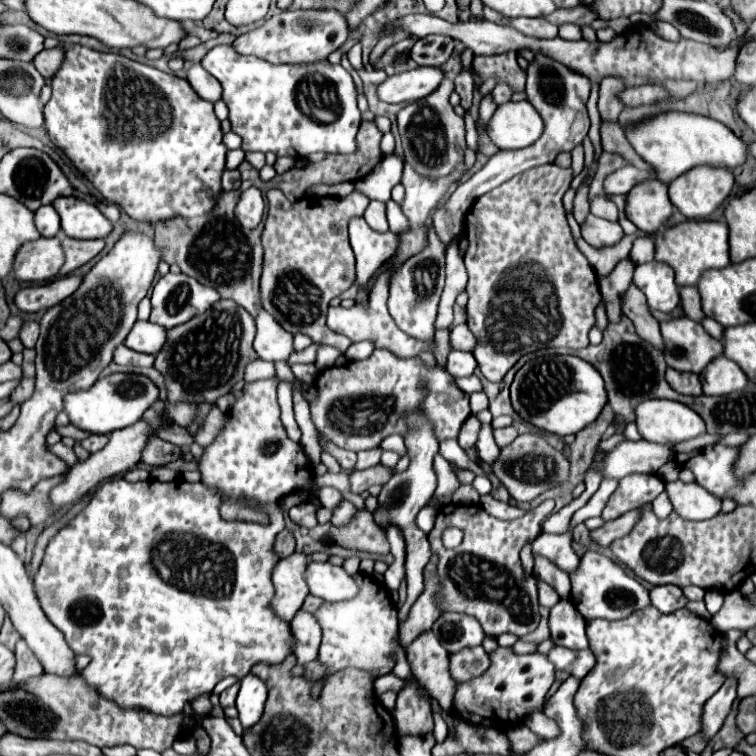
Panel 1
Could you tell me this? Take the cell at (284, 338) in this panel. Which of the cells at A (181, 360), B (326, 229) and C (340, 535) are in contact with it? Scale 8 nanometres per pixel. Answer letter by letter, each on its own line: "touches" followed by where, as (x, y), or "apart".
A: touches (254, 337)
B: touches (278, 322)
C: apart

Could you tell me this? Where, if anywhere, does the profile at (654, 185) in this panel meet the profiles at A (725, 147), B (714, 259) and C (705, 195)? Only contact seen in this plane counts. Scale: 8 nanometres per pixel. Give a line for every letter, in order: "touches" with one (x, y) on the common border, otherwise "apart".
A: touches (661, 180)
B: touches (658, 230)
C: touches (669, 197)

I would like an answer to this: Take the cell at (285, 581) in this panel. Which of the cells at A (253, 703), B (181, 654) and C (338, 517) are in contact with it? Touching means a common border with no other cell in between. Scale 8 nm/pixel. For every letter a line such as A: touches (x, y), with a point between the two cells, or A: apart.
A: apart
B: touches (273, 596)
C: apart

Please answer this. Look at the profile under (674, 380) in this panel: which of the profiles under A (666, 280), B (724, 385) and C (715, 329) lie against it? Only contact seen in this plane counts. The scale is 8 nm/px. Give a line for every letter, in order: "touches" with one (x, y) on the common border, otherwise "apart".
A: apart
B: touches (701, 384)
C: apart

